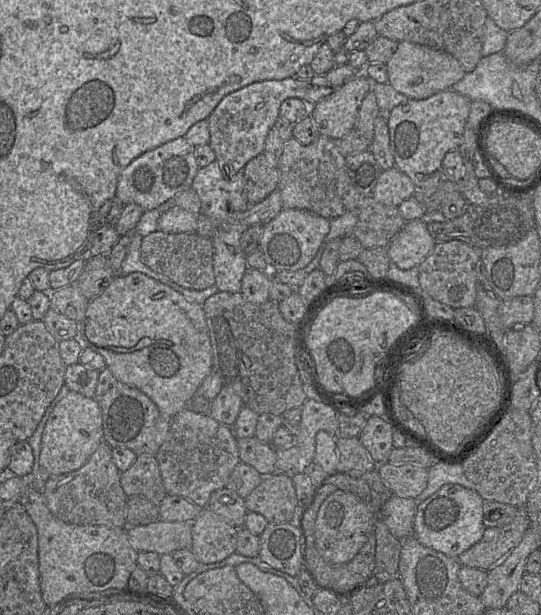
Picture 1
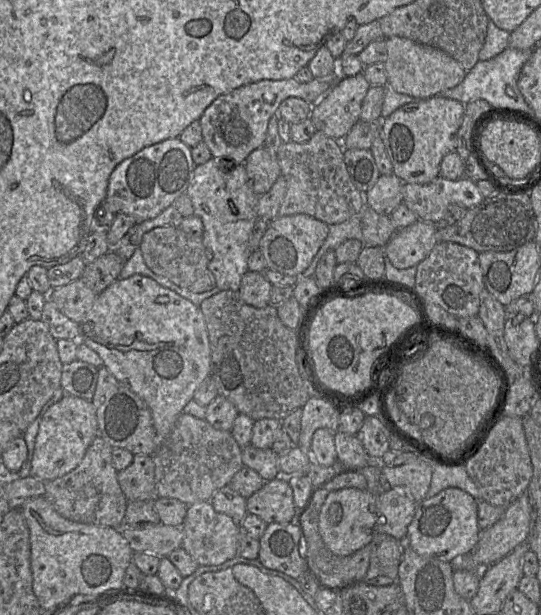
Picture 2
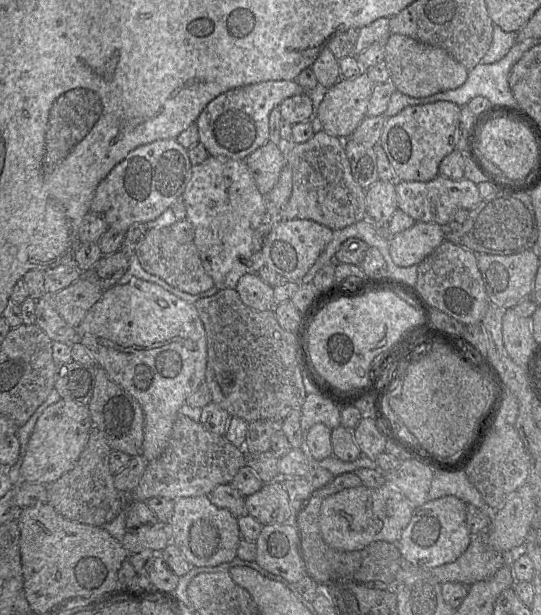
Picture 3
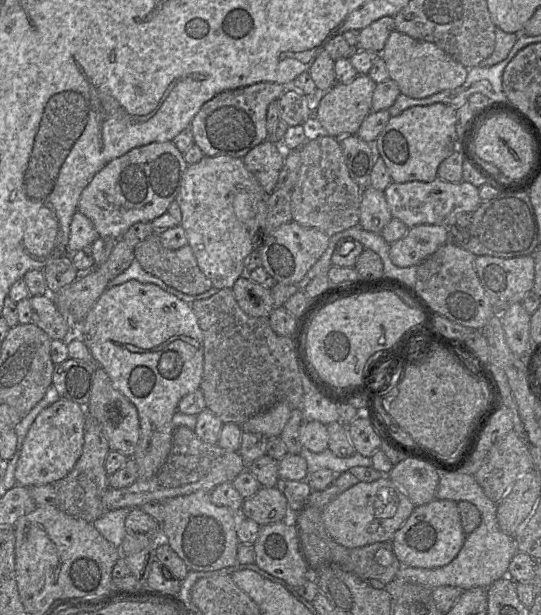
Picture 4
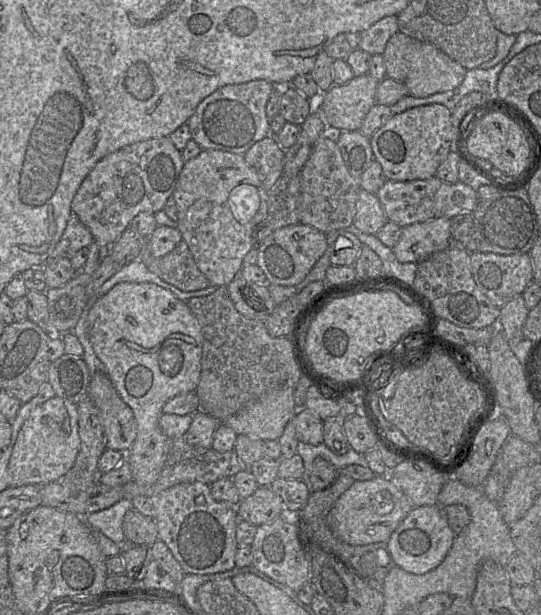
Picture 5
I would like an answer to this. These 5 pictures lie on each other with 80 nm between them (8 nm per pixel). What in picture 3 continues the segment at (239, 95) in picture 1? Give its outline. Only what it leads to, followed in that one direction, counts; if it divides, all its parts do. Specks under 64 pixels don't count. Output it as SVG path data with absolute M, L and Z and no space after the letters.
M295 80L265 81L220 94L203 109L196 125L199 143L216 158L245 160L269 141L269 114L283 100L306 92Z

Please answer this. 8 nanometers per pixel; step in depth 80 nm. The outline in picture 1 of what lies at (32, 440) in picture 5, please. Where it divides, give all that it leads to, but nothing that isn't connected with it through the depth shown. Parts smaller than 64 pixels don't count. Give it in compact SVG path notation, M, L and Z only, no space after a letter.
M69 391L51 412L41 438L39 464L49 476L82 467L103 441L102 413L94 397Z

